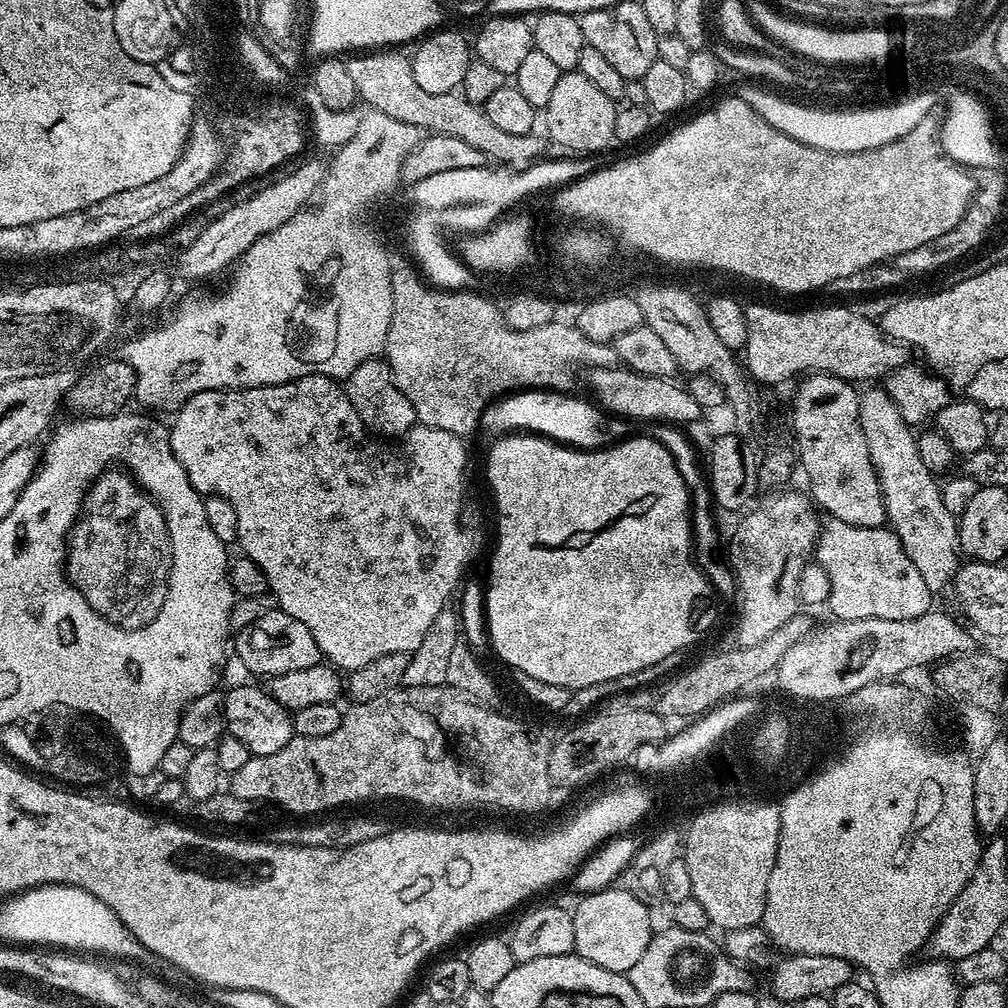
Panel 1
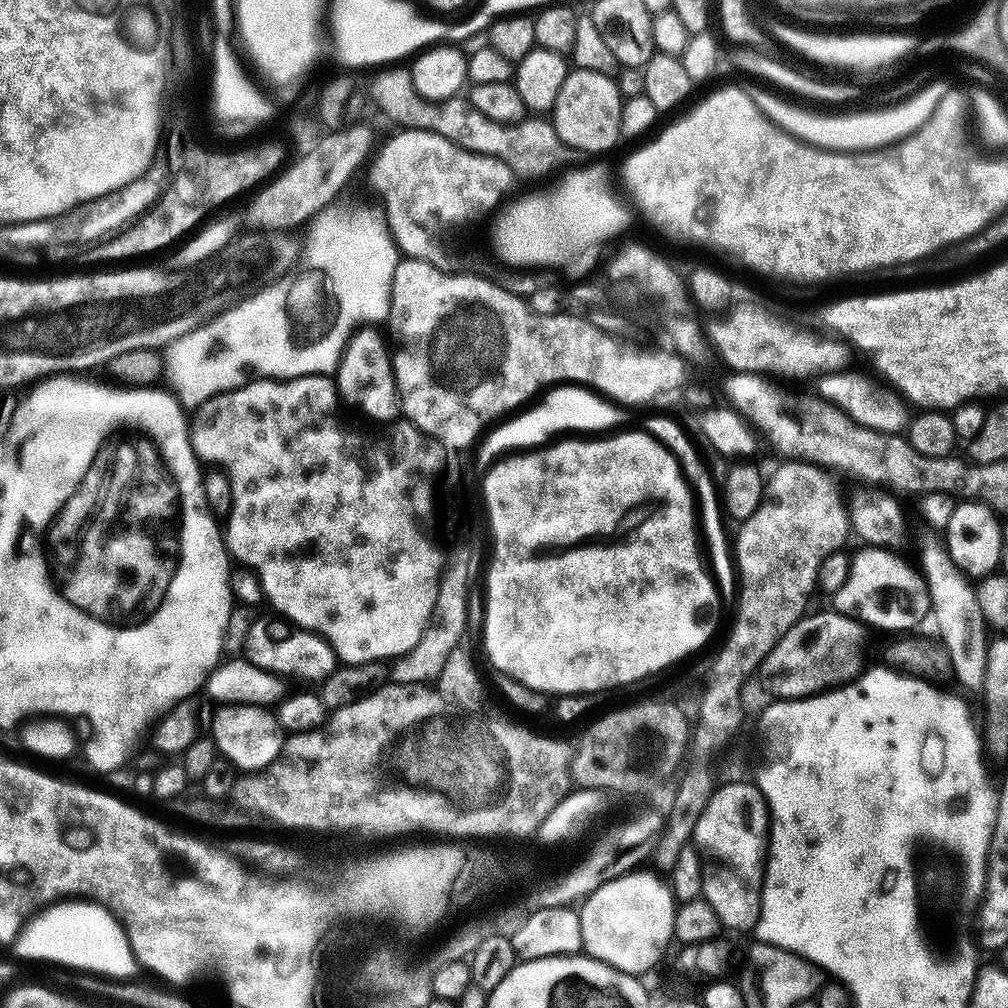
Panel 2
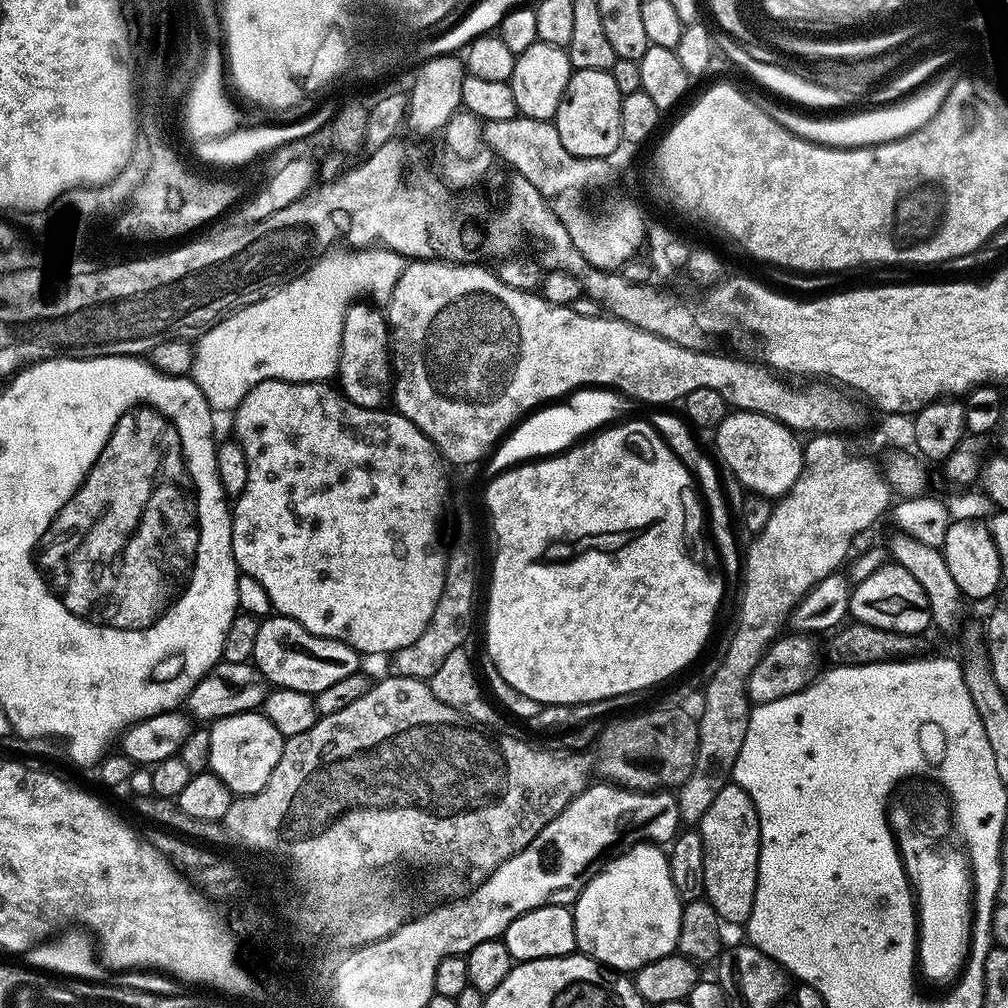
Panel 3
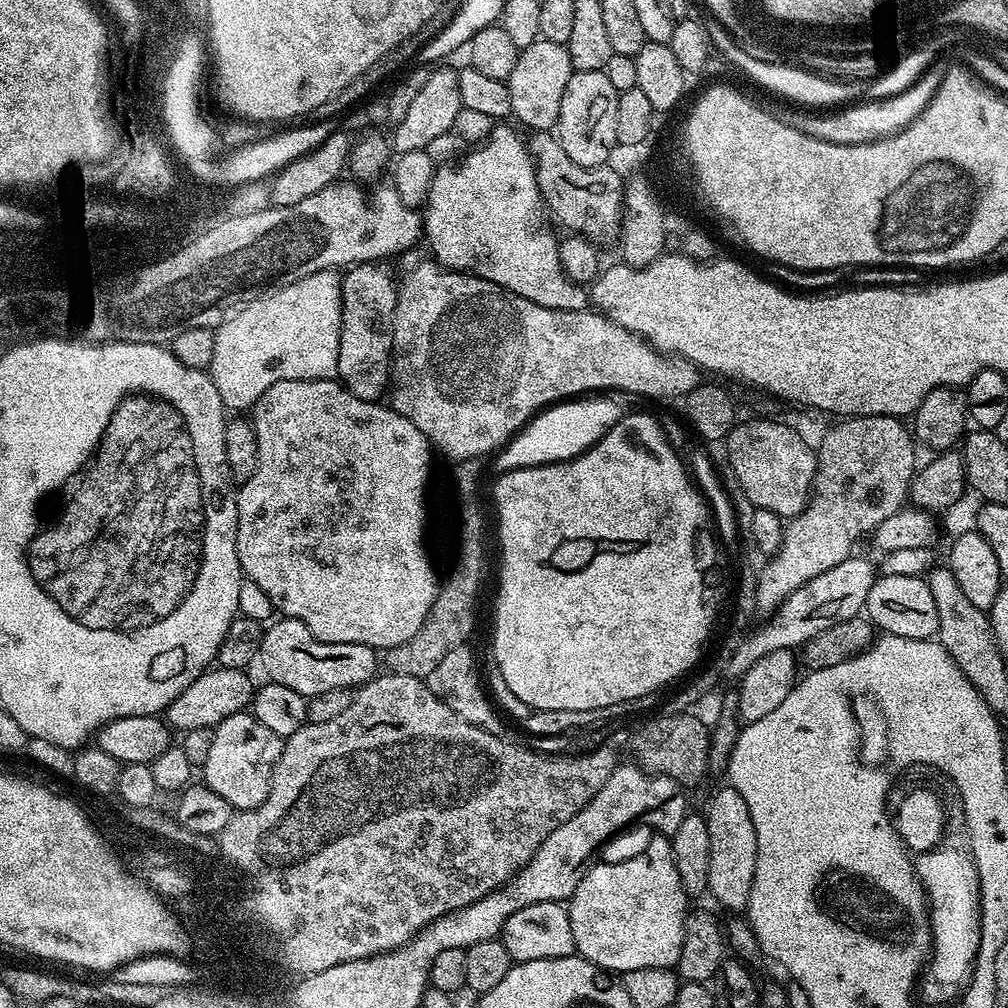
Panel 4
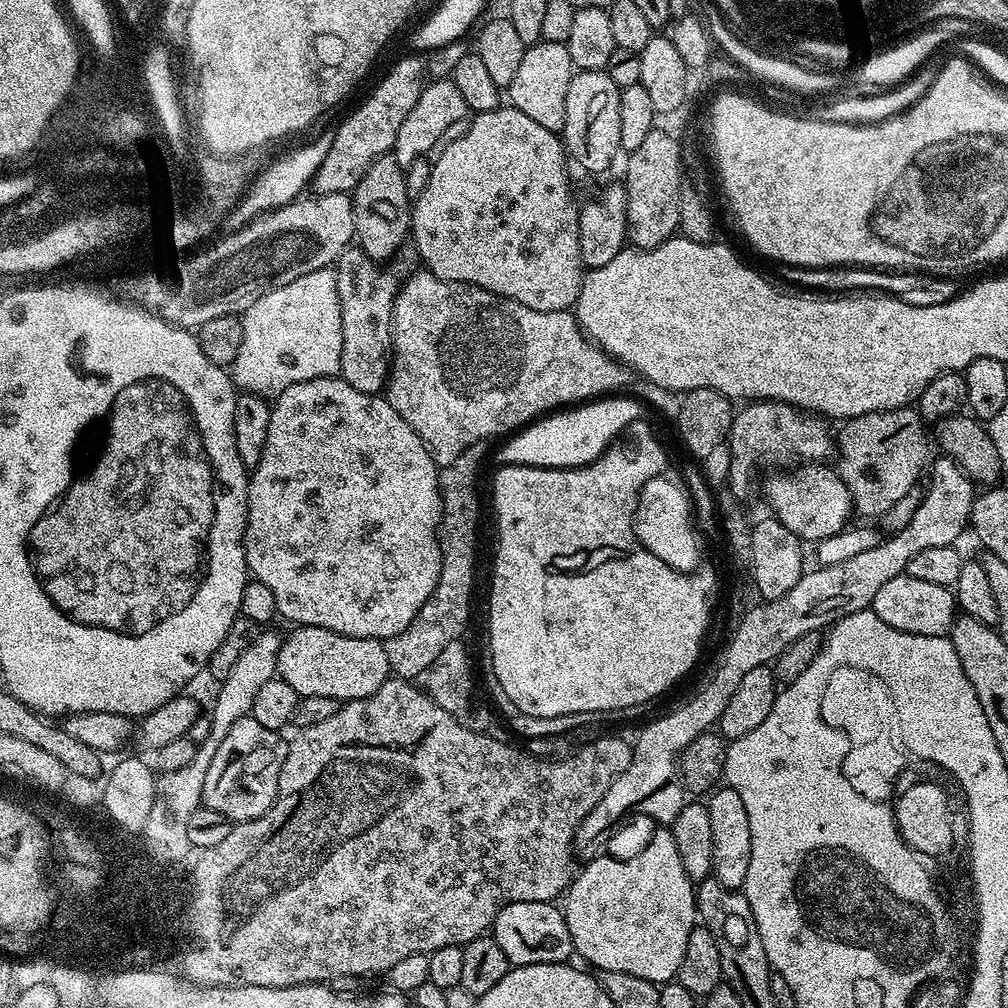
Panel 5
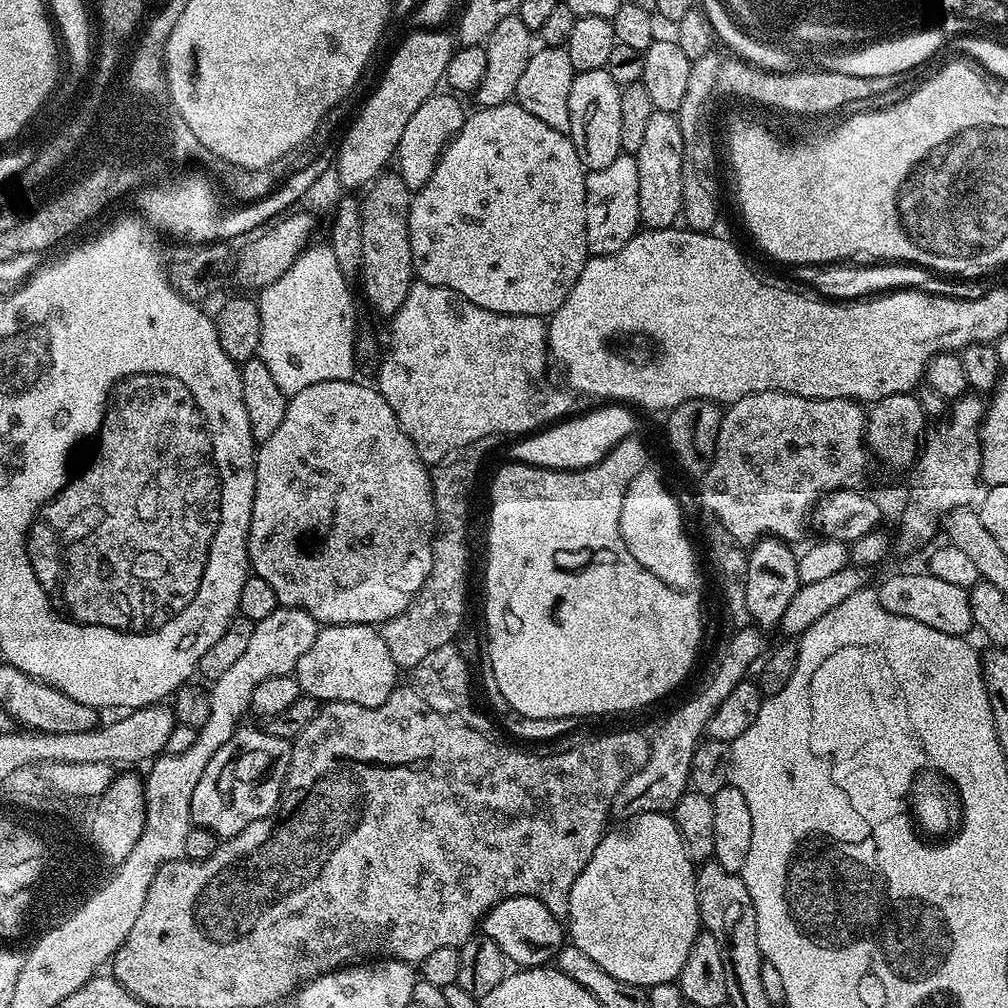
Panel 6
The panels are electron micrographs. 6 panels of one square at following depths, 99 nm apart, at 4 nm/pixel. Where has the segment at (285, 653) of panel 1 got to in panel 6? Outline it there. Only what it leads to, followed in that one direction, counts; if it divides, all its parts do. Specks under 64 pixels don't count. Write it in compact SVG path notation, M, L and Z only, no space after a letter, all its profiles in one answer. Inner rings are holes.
M330 624L317 631L310 650L298 658L294 673L301 693L315 700L341 700L358 706L382 706L398 686L398 669L375 624Z

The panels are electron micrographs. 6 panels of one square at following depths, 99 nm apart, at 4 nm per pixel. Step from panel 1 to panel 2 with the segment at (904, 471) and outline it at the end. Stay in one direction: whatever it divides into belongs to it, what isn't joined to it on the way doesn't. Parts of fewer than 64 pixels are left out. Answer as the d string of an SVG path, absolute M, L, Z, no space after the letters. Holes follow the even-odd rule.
M932 536L926 537L920 544L918 571L924 577L930 594L930 616L933 621L936 619L935 635L948 651L955 679L960 679L964 684L983 685L986 678L990 629L984 620L982 606L978 606L973 581L953 562L945 541L935 540Z

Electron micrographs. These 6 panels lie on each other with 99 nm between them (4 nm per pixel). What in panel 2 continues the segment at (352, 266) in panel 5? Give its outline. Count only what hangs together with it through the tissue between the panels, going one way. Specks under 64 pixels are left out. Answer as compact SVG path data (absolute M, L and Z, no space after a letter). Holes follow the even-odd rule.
M372 326L359 328L353 333L344 357L334 373L336 390L340 393L341 401L352 408L357 408L364 416L372 420L381 420L388 424L391 420L400 420L400 391L396 385L396 375L392 369L392 352L389 345L379 336L377 329Z

